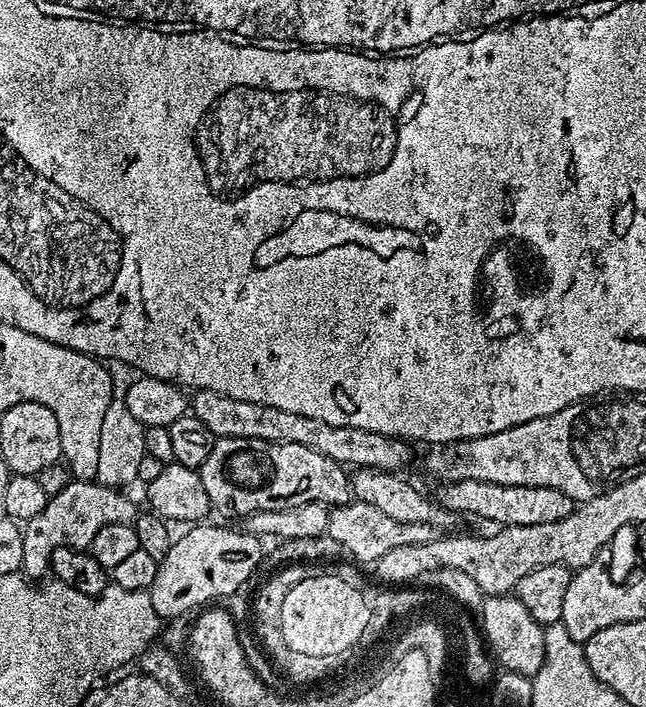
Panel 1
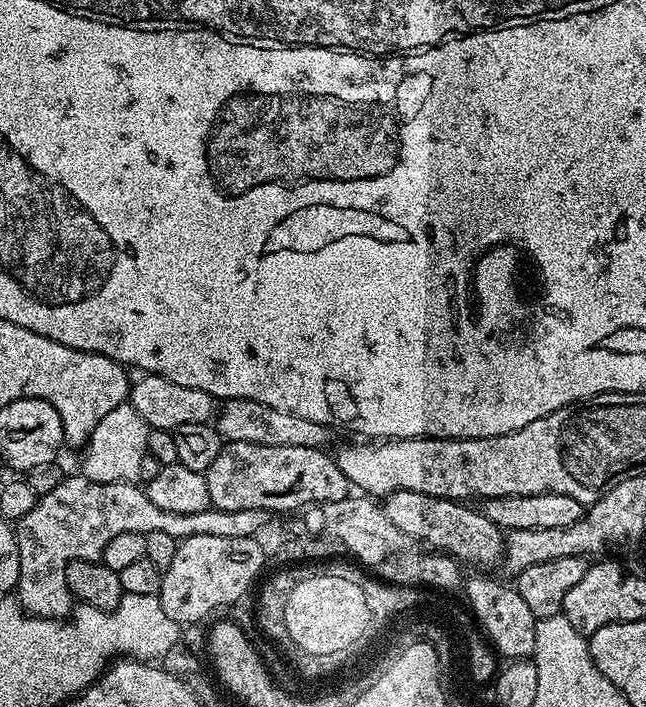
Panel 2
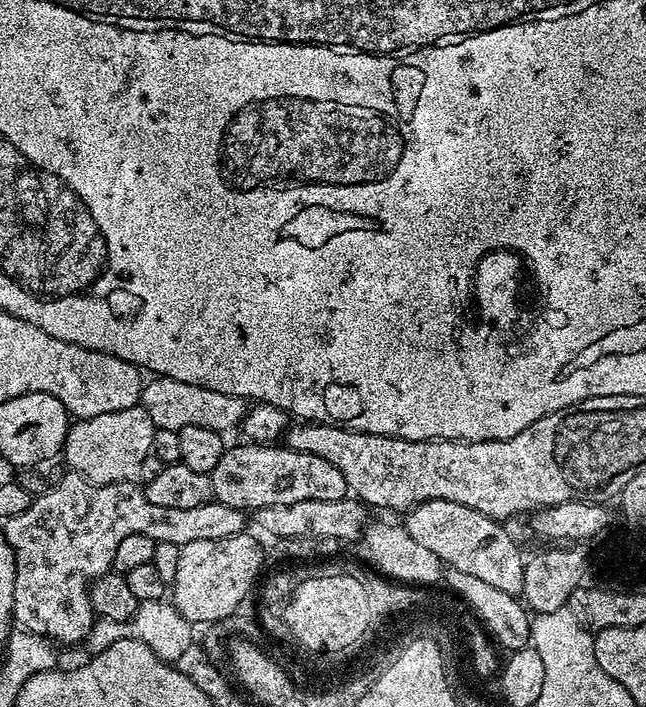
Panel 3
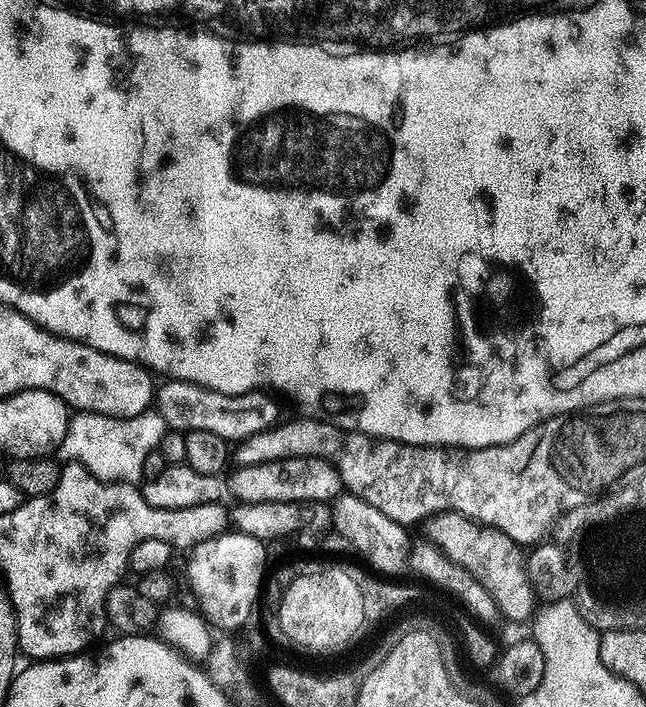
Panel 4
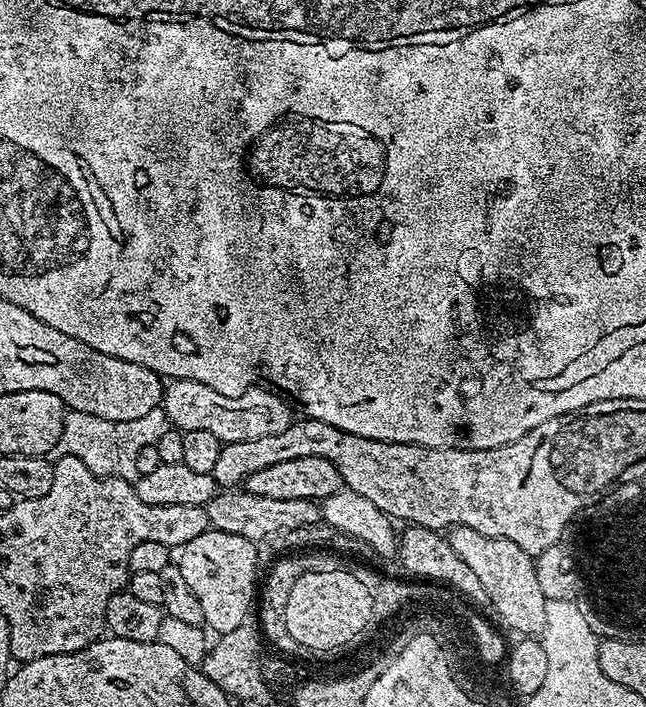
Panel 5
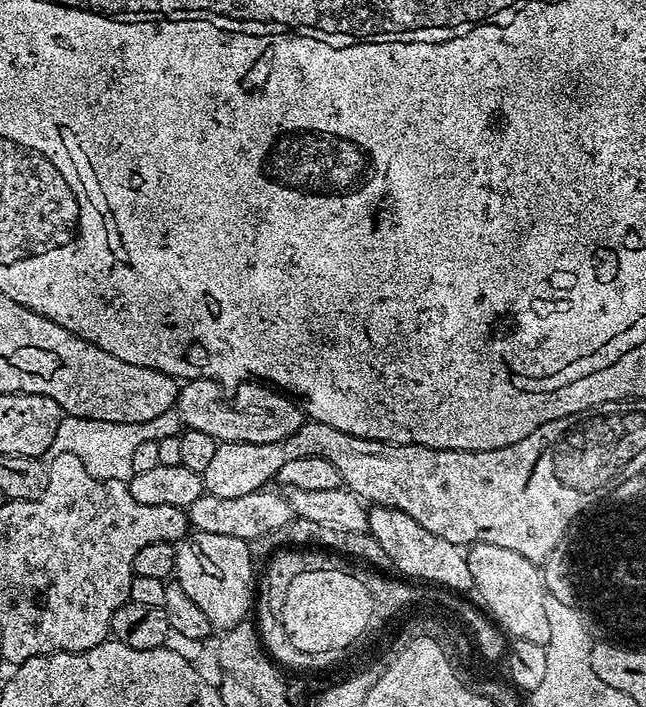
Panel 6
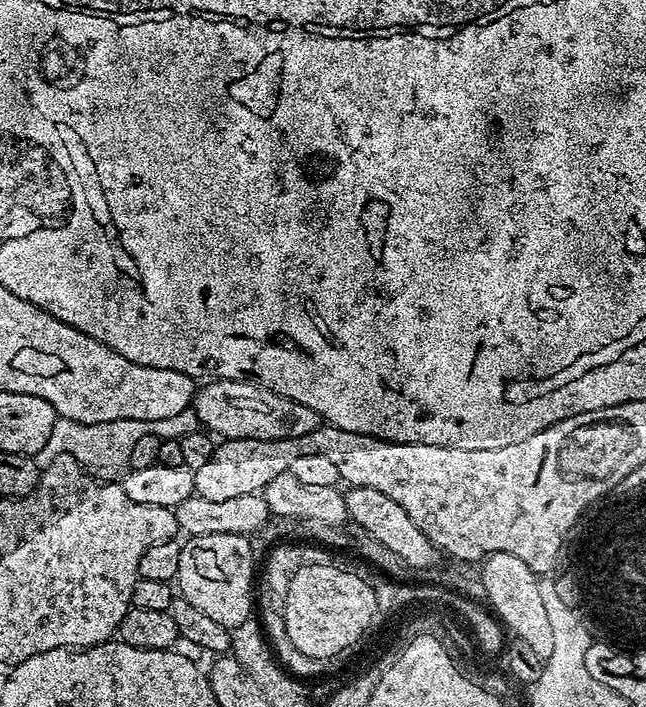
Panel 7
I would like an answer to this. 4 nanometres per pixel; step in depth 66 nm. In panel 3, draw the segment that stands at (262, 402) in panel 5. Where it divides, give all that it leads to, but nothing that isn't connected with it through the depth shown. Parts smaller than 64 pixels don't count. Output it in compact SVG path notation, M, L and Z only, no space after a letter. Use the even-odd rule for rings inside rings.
M158 376L148 381L140 389L139 407L150 414L153 424L162 430L180 432L182 426L206 426L228 434L231 428L239 429L244 423L250 404L245 397L234 394L218 394L218 390L206 390L202 386L190 386L190 382L174 382L174 378Z

